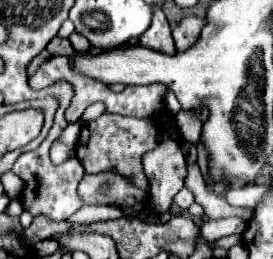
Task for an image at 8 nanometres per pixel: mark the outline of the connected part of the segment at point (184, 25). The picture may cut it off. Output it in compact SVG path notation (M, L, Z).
M196 16L182 18L182 20L178 22L178 26L172 28L172 38L174 38L176 50L190 48L192 42L196 42L196 36L200 36L202 26L204 26L204 20L202 20L202 18L196 18Z

